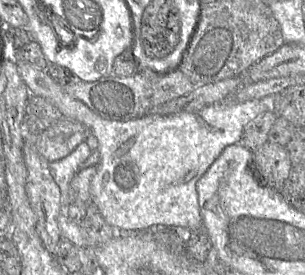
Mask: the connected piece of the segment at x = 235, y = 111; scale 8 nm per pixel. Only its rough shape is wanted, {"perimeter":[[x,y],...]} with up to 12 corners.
{"perimeter":[[26,61],[85,125],[93,202],[118,232],[202,225],[197,182],[268,100],[105,120]]}

